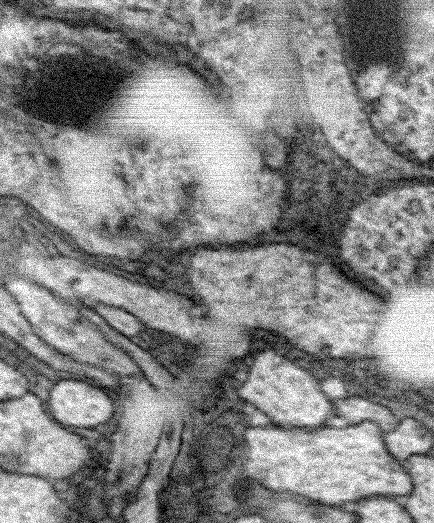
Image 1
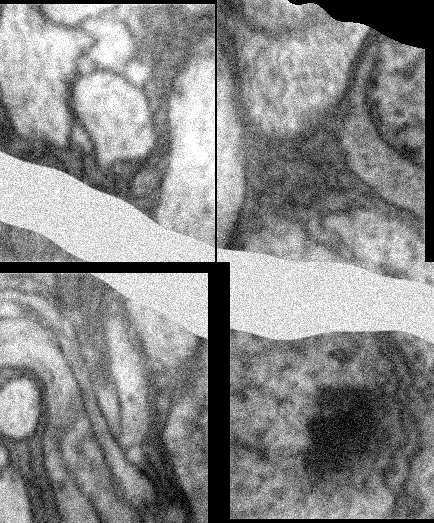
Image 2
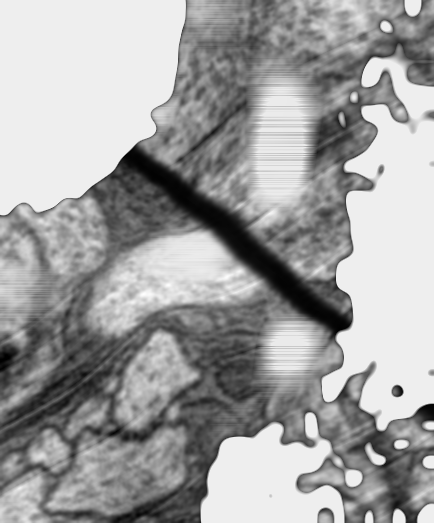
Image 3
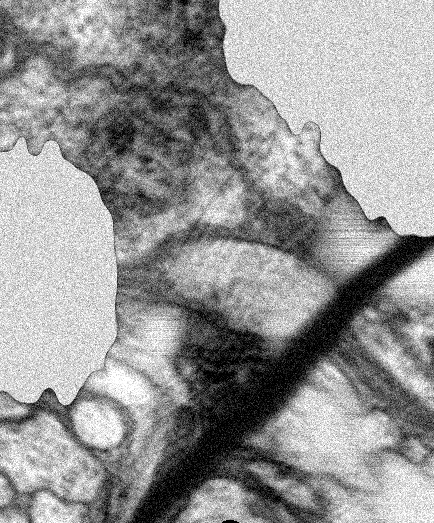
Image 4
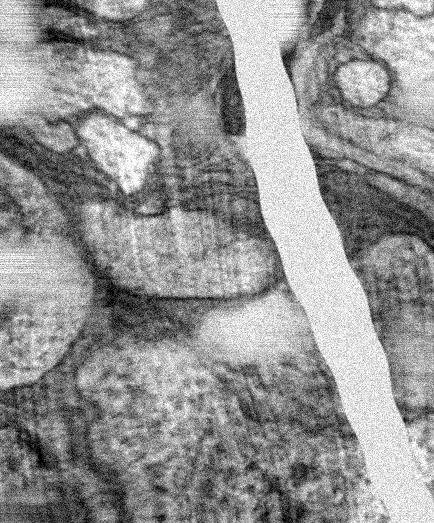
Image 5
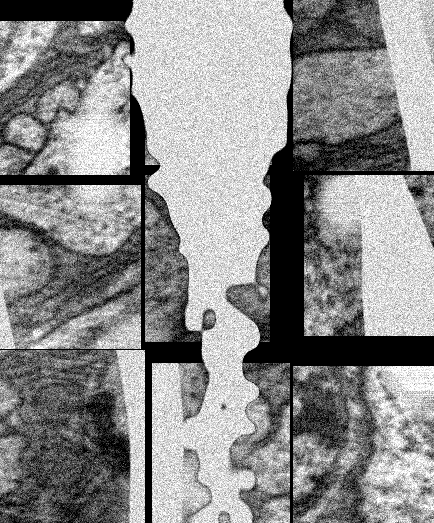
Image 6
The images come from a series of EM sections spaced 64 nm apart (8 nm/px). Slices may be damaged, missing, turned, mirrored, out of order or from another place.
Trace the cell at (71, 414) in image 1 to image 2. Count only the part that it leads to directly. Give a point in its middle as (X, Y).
(16, 412)

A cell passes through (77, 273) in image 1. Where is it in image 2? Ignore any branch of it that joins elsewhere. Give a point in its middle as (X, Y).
(125, 367)

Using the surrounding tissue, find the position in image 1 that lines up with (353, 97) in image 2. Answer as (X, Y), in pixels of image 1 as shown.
(407, 171)

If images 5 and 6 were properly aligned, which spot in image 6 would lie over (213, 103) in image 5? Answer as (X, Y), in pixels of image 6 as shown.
(84, 426)

